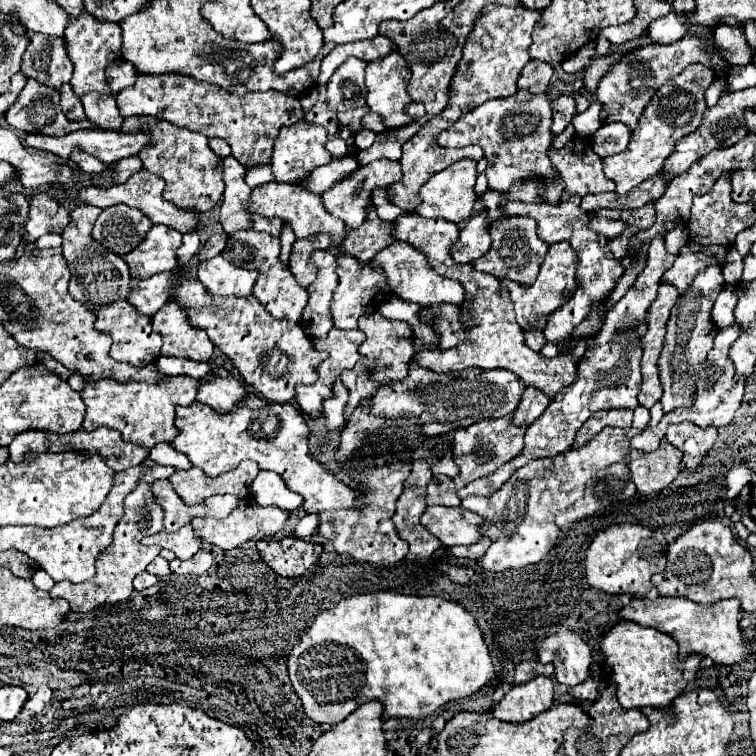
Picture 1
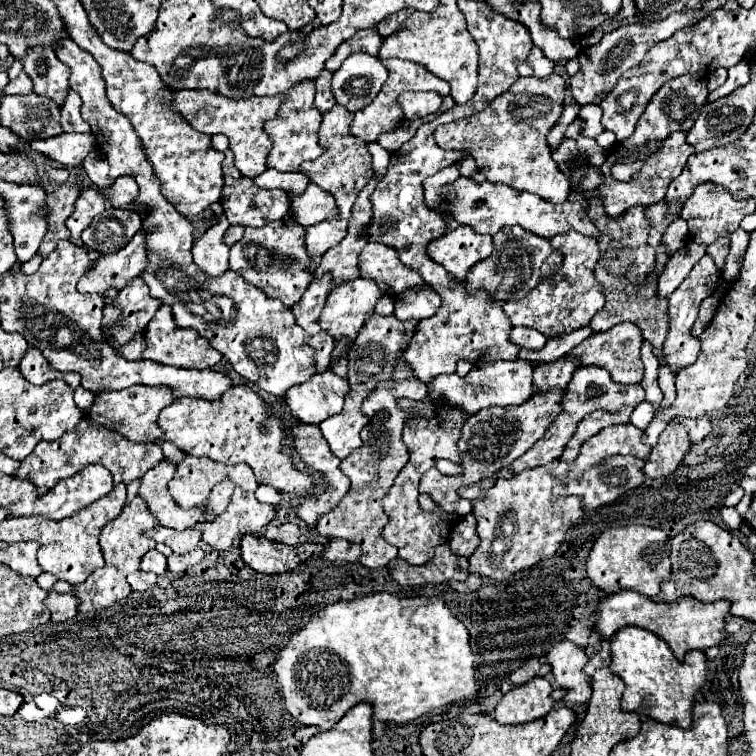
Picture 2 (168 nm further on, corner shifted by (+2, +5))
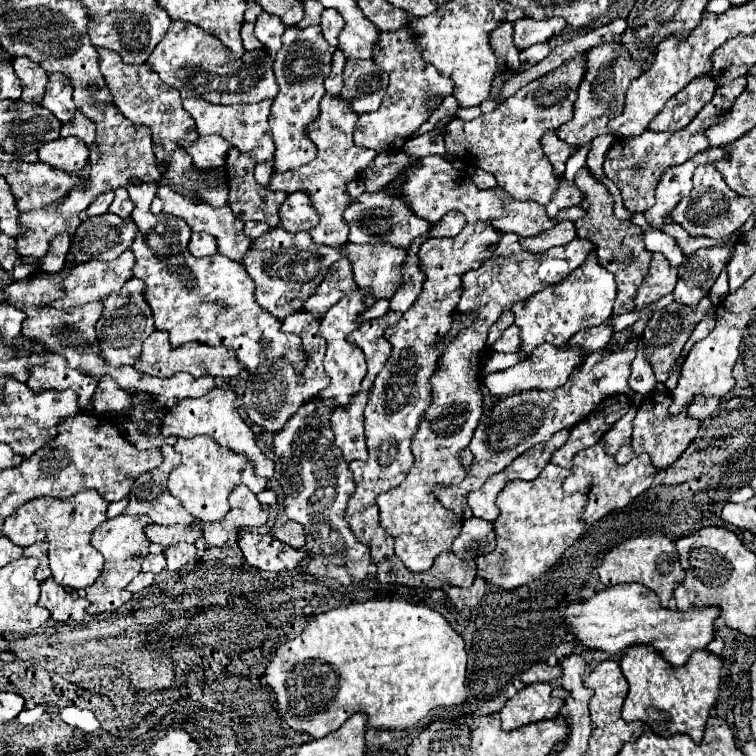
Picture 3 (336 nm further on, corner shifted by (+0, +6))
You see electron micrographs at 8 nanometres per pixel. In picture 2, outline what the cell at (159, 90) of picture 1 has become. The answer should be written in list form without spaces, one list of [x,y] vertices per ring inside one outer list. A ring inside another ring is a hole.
[[[190,89],[174,91],[174,107],[194,129],[206,135],[222,133],[228,137],[230,149],[236,155],[236,167],[240,173],[244,173],[244,177],[256,177],[266,171],[266,155],[272,149],[272,141],[264,133],[264,123],[276,117],[280,109],[280,101],[282,101],[282,95],[232,101],[208,91],[190,91]]]

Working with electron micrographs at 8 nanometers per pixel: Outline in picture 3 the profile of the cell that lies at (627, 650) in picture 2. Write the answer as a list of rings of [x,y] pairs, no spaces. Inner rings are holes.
[[[630,646],[620,660],[620,668],[630,684],[624,700],[622,718],[626,722],[640,720],[648,724],[658,736],[672,736],[676,732],[688,734],[696,744],[702,740],[710,708],[716,704],[720,690],[722,660],[708,650],[696,650],[680,668],[664,660],[652,646]]]

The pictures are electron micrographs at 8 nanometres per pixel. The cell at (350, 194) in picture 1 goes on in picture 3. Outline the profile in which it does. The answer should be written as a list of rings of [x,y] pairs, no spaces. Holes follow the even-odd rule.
[[[294,192],[288,194],[286,202],[280,206],[280,224],[288,232],[300,232],[300,230],[312,230],[318,226],[318,212],[314,212],[314,204],[310,204],[310,196],[306,192]]]

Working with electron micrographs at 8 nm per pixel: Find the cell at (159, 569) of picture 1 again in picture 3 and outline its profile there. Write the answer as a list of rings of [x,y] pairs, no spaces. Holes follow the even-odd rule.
[[[148,554],[146,558],[144,558],[144,562],[142,562],[142,570],[144,572],[154,572],[154,574],[158,574],[158,572],[162,572],[166,568],[166,558],[164,558],[164,554]]]

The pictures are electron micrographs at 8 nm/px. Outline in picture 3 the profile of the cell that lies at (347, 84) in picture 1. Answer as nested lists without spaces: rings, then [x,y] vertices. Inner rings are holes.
[[[348,60],[344,66],[344,86],[340,96],[350,102],[354,112],[378,110],[388,88],[388,74],[374,60]]]

